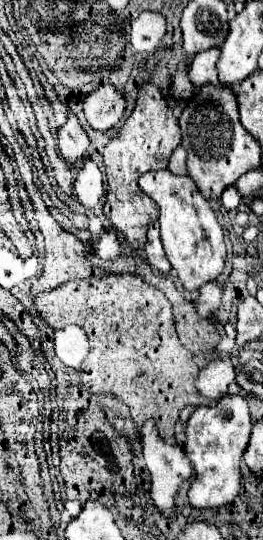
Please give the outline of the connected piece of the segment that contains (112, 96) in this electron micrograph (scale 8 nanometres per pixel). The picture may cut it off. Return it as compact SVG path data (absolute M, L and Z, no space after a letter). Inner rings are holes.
M99 86L83 100L83 112L93 130L109 130L121 122L125 116L125 98L123 94L111 86Z

